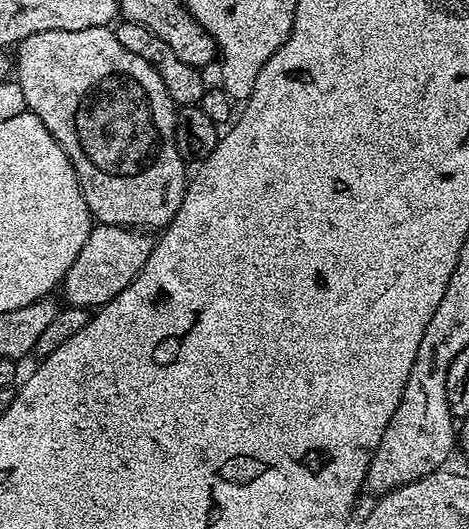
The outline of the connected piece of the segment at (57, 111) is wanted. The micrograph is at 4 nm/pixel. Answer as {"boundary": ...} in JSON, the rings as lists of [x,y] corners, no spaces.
{"boundary":[[[109,27],[89,28],[88,30],[44,30],[44,34],[28,34],[28,38],[24,38],[16,45],[16,52],[18,52],[16,79],[20,90],[24,90],[26,107],[33,116],[40,118],[40,122],[44,122],[44,126],[48,126],[52,138],[56,138],[56,142],[60,142],[64,154],[68,154],[68,158],[74,163],[74,169],[78,175],[78,185],[84,194],[84,202],[88,202],[91,217],[97,223],[120,226],[121,228],[135,230],[167,228],[172,222],[176,210],[180,210],[180,202],[186,193],[188,183],[186,167],[188,164],[177,142],[180,112],[174,99],[168,94],[164,82],[160,82],[160,74],[156,74],[156,70],[152,70],[152,66],[148,66],[148,62],[144,62],[144,58],[132,54],[132,50],[124,50],[124,46],[120,46],[120,38],[116,38],[116,34]]]}

